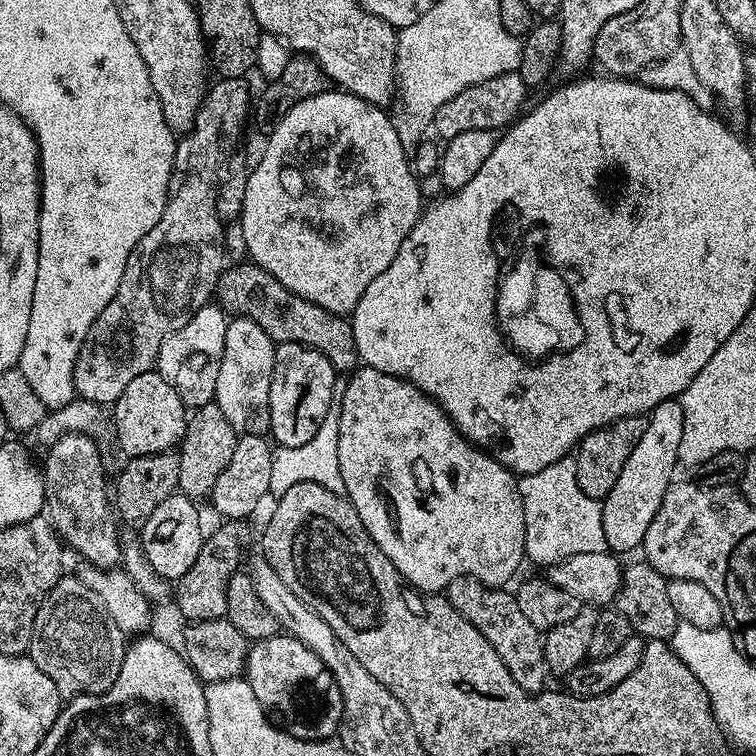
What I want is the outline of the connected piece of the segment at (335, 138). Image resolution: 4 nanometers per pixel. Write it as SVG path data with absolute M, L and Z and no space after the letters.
M329 90L320 92L317 96L306 98L298 102L291 110L283 116L275 128L267 133L268 145L264 148L264 153L260 156L260 161L248 173L248 185L246 186L246 198L242 202L242 210L238 221L238 229L245 238L244 251L250 257L251 263L257 264L262 270L266 270L286 290L322 306L322 310L330 310L335 316L347 317L358 306L362 294L366 294L366 286L394 262L394 254L398 254L398 246L406 242L410 230L416 225L417 218L422 211L420 204L420 188L418 177L410 163L410 156L404 153L405 141L402 133L392 120L387 116L383 107L366 102L358 98L352 92L343 90Z

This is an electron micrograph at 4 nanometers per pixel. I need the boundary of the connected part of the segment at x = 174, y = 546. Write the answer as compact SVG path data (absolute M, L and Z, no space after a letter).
M175 492L170 498L166 498L141 525L140 545L144 556L149 566L166 581L180 580L182 575L194 566L198 554L201 553L201 546L206 536L205 533L202 534L202 522L197 508L199 507L191 497Z

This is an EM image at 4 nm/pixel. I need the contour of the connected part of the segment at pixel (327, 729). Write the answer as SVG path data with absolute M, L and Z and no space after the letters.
M277 634L268 640L255 641L248 650L246 679L248 688L254 690L254 698L264 707L267 719L273 721L281 733L292 736L298 742L331 740L339 733L340 719L344 713L342 690L322 658L318 658L314 650L310 650L292 636Z

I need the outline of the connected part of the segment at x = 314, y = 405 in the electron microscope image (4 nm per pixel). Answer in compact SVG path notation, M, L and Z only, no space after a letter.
M277 344L270 382L270 436L279 447L304 446L318 434L318 426L322 426L322 418L326 418L326 410L330 410L338 392L336 379L336 367L326 354L305 344Z

